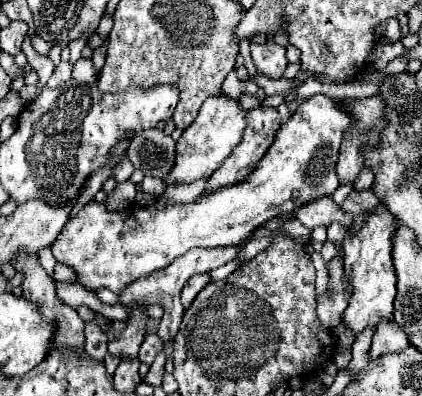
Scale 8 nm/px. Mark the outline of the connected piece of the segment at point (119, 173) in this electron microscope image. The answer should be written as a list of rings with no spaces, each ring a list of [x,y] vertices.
[[[122,159],[120,165],[116,165],[116,169],[114,169],[114,179],[116,179],[118,183],[120,183],[120,181],[128,181],[132,173],[134,173],[132,163],[130,163],[128,159]]]

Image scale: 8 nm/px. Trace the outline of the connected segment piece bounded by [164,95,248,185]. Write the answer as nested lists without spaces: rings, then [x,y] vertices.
[[[226,95],[208,97],[202,103],[194,123],[182,133],[182,137],[178,141],[178,149],[176,149],[176,165],[174,165],[172,173],[164,179],[164,183],[166,185],[170,185],[170,183],[188,185],[200,177],[210,177],[224,163],[228,153],[232,153],[236,143],[242,139],[244,129],[248,125],[246,113],[248,113],[248,109],[244,109],[240,105],[240,99],[232,99]]]

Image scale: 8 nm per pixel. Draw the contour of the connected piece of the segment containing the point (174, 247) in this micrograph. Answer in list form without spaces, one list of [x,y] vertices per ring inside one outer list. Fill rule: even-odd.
[[[314,95],[306,99],[294,113],[292,117],[280,127],[276,133],[274,145],[266,151],[266,155],[258,161],[254,171],[240,183],[236,185],[226,185],[222,189],[216,189],[204,197],[198,197],[192,203],[164,203],[164,205],[132,205],[122,211],[108,211],[104,203],[90,201],[86,203],[74,219],[70,219],[60,237],[52,243],[52,253],[54,259],[72,267],[78,283],[88,289],[88,291],[98,291],[98,289],[112,289],[114,293],[122,293],[130,283],[134,283],[140,277],[148,277],[158,269],[168,267],[176,257],[184,255],[188,249],[194,247],[228,247],[228,245],[240,245],[246,239],[254,235],[258,227],[264,223],[272,221],[274,217],[280,215],[292,215],[294,209],[332,195],[336,187],[340,185],[340,179],[336,175],[336,161],[338,161],[338,151],[342,143],[342,133],[354,123],[348,113],[342,111],[342,107],[332,101],[326,95]]]

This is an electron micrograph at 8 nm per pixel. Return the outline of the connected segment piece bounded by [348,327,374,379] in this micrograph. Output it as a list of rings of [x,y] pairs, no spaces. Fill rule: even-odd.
[[[366,327],[360,335],[356,335],[356,341],[352,345],[352,361],[348,365],[348,369],[352,373],[352,379],[356,377],[356,371],[360,371],[368,363],[368,349],[370,349],[372,335],[374,335],[372,327]]]

